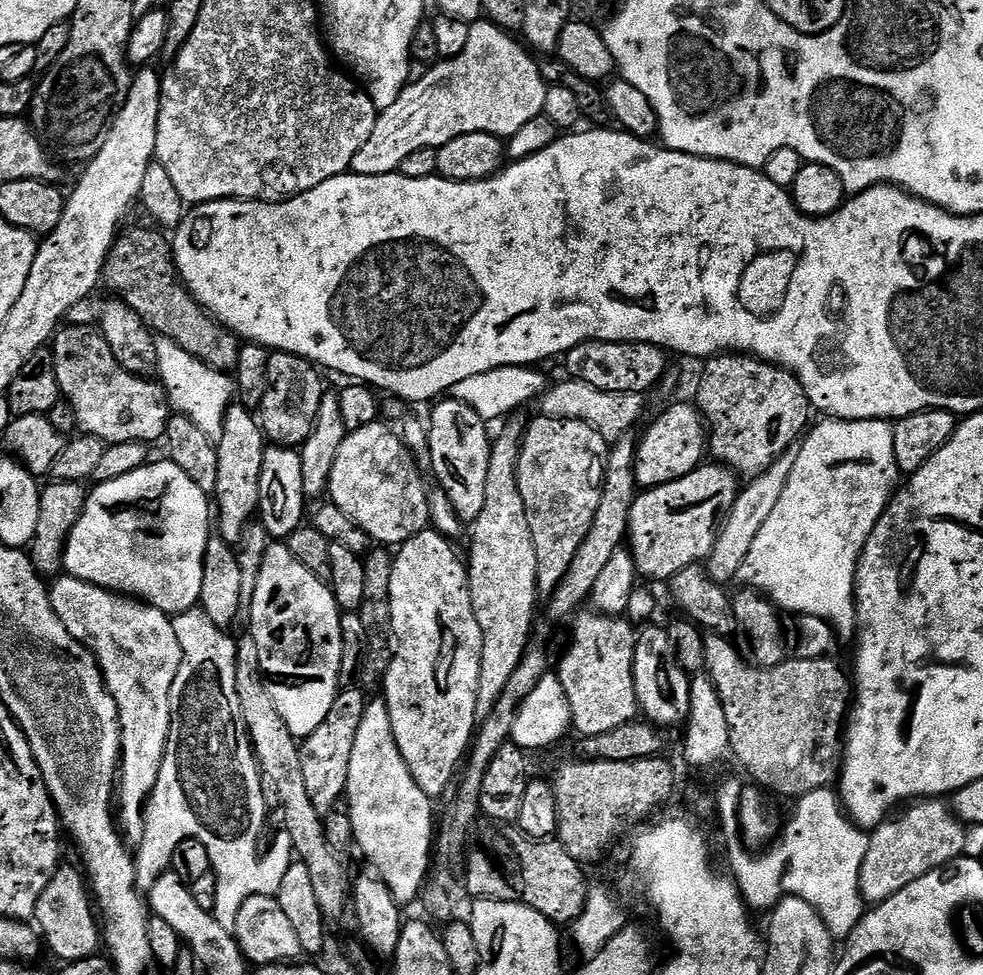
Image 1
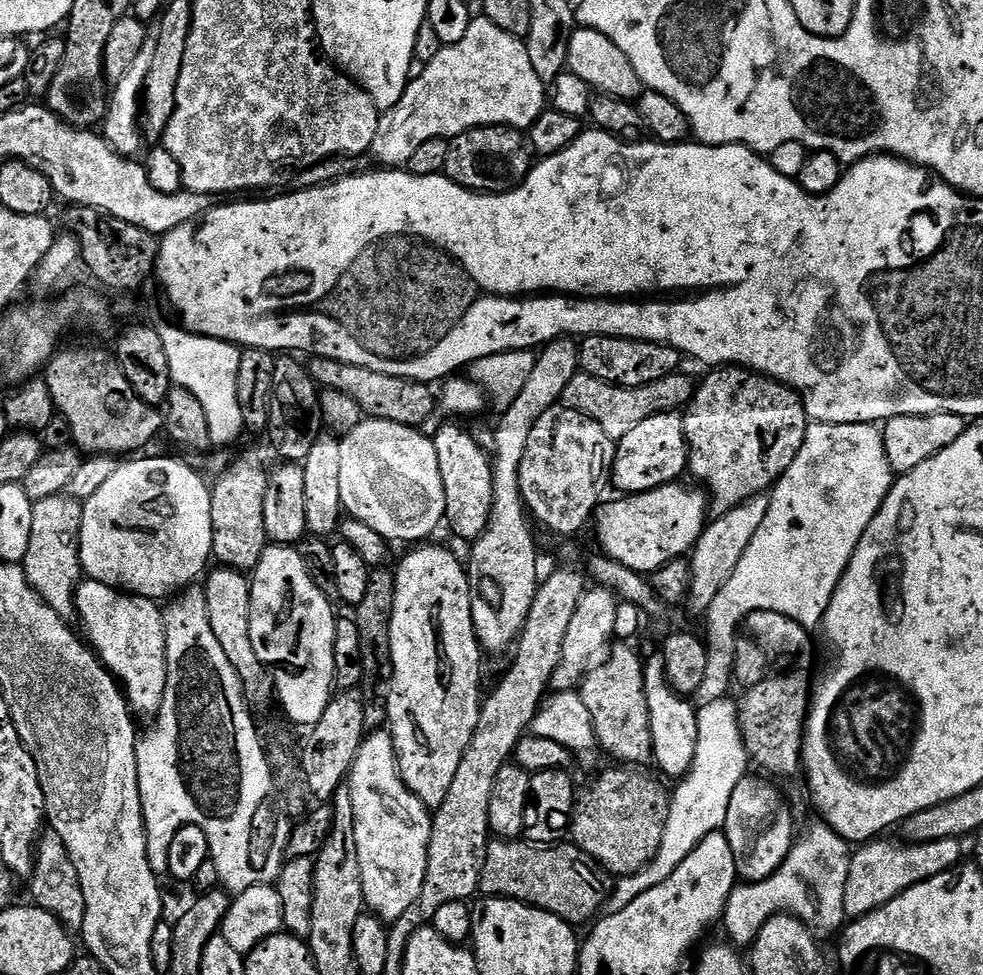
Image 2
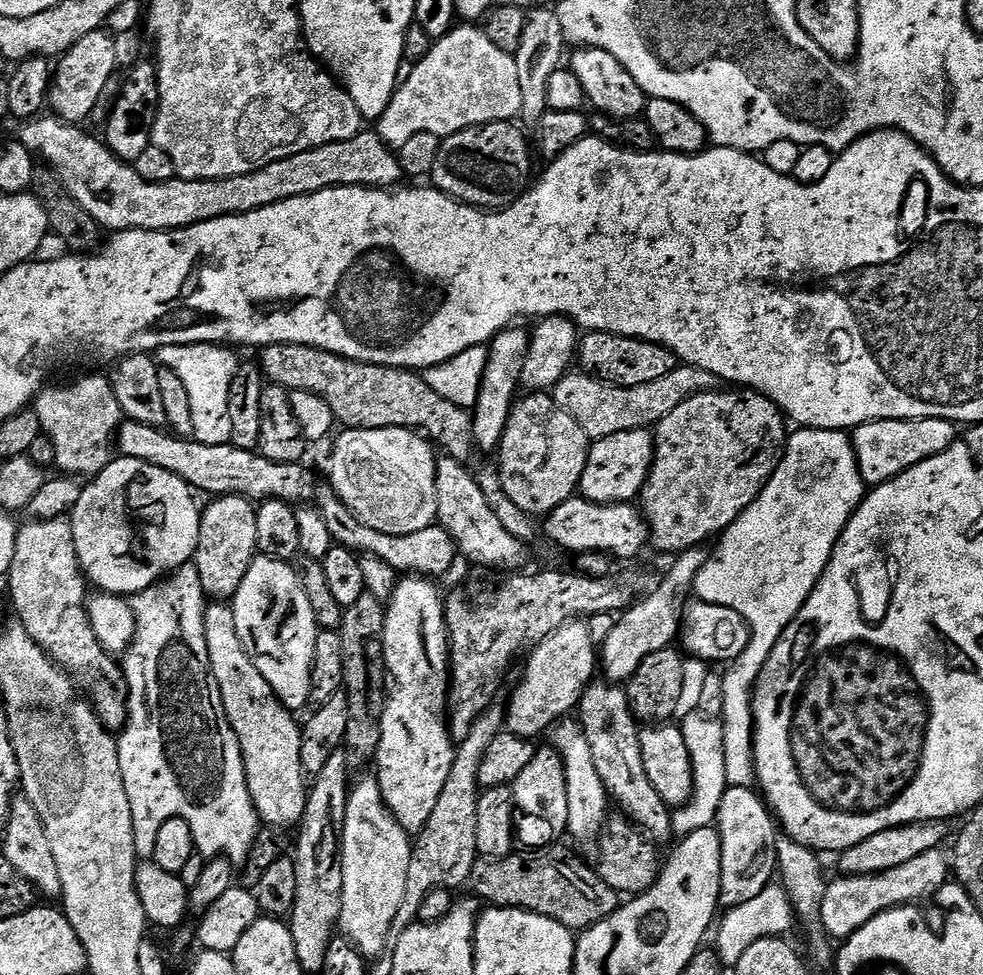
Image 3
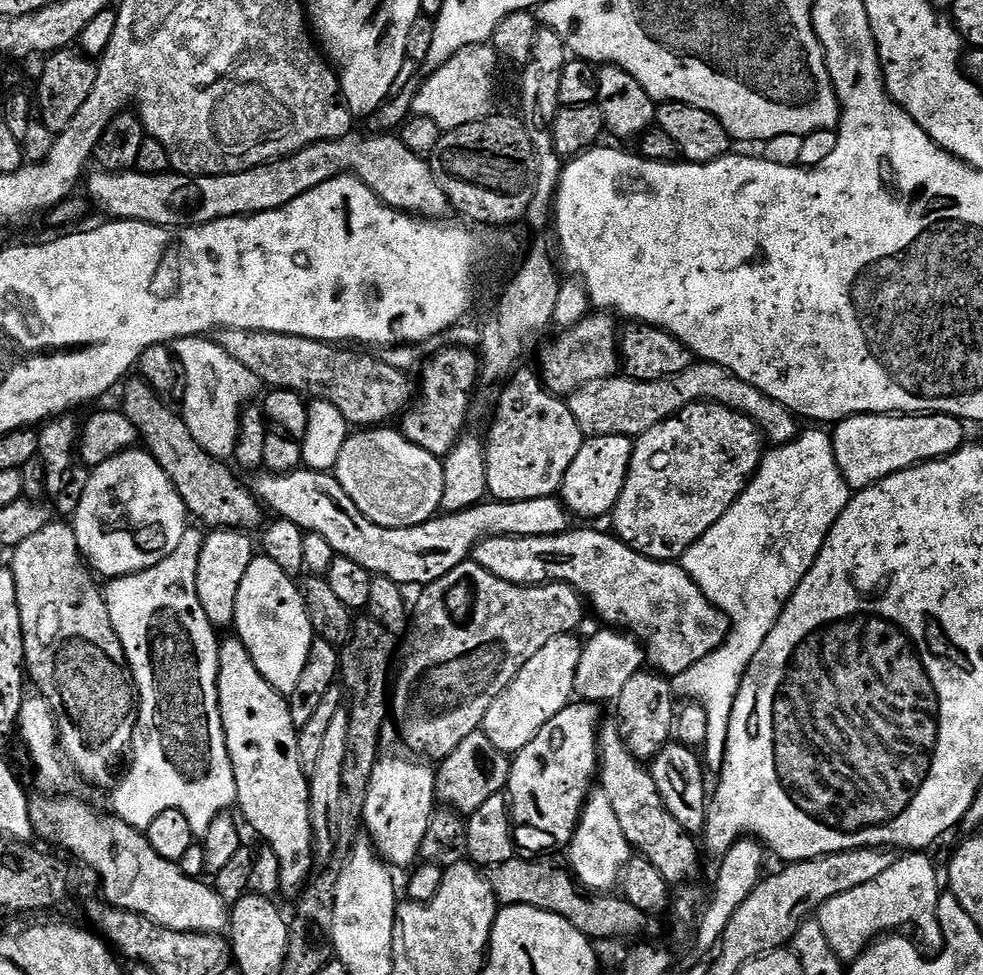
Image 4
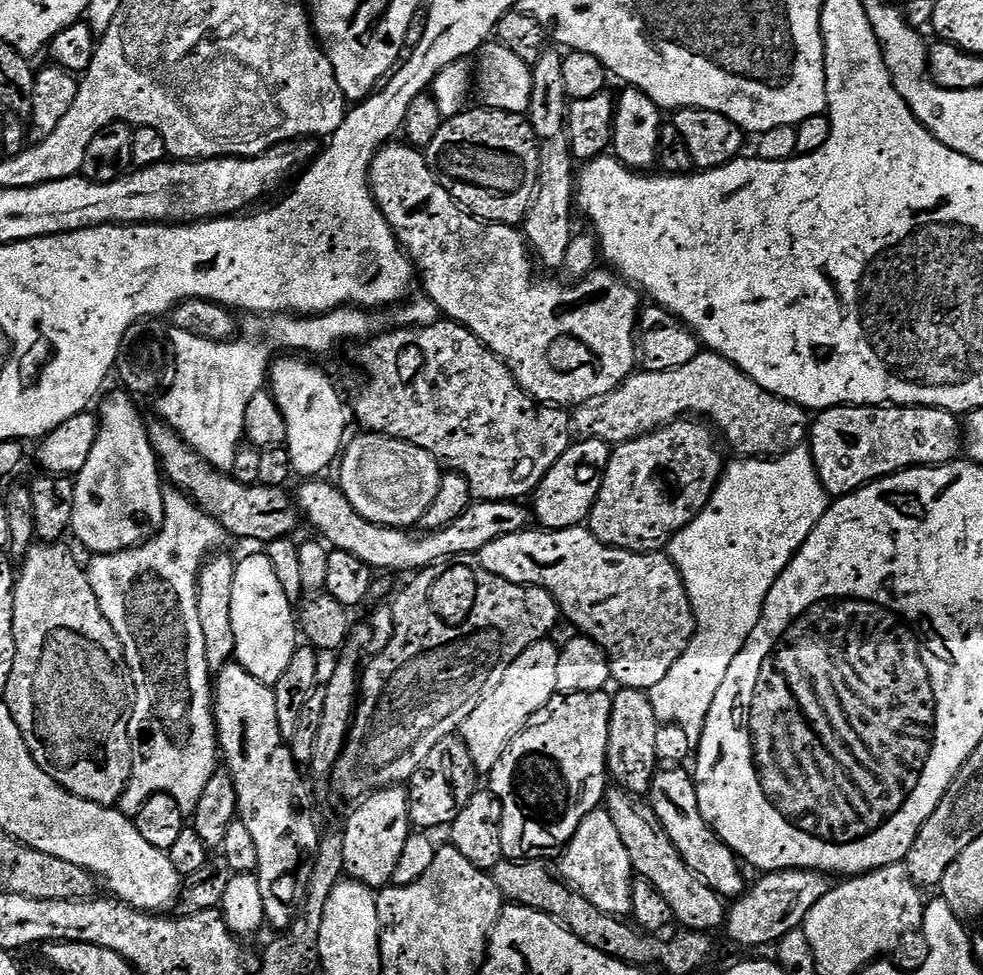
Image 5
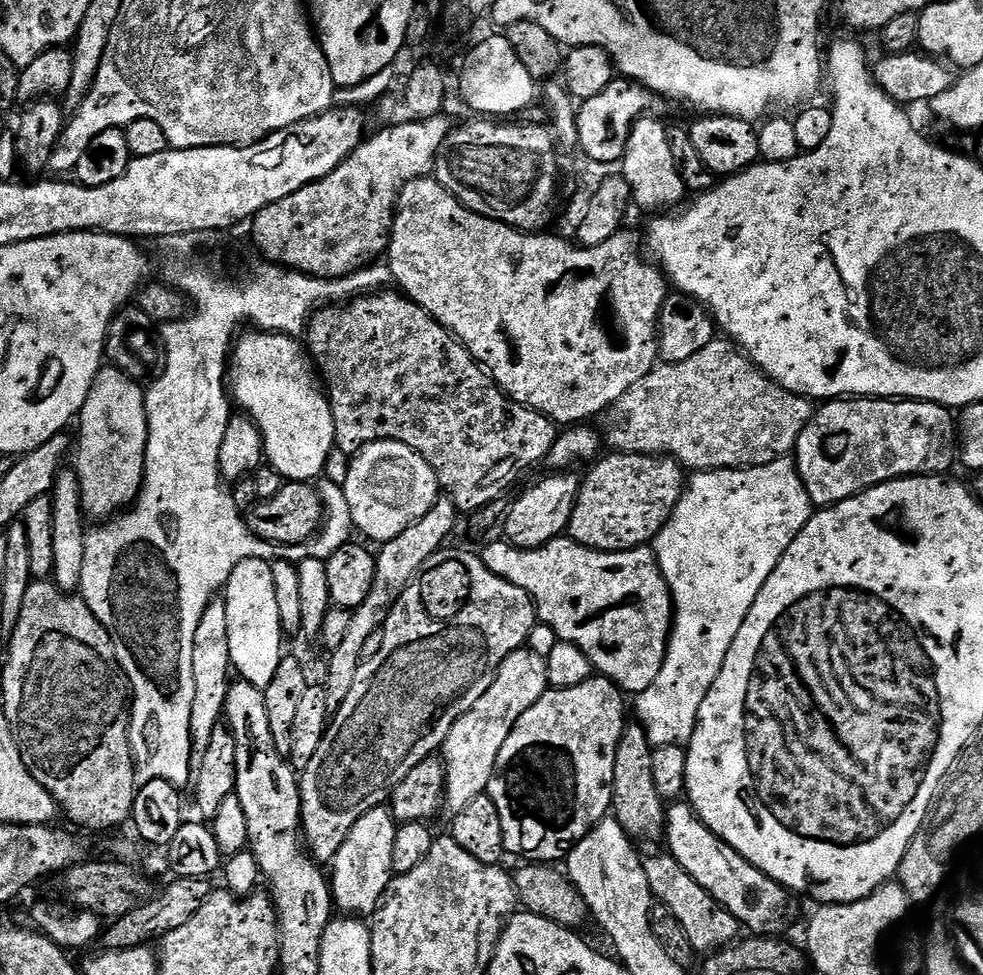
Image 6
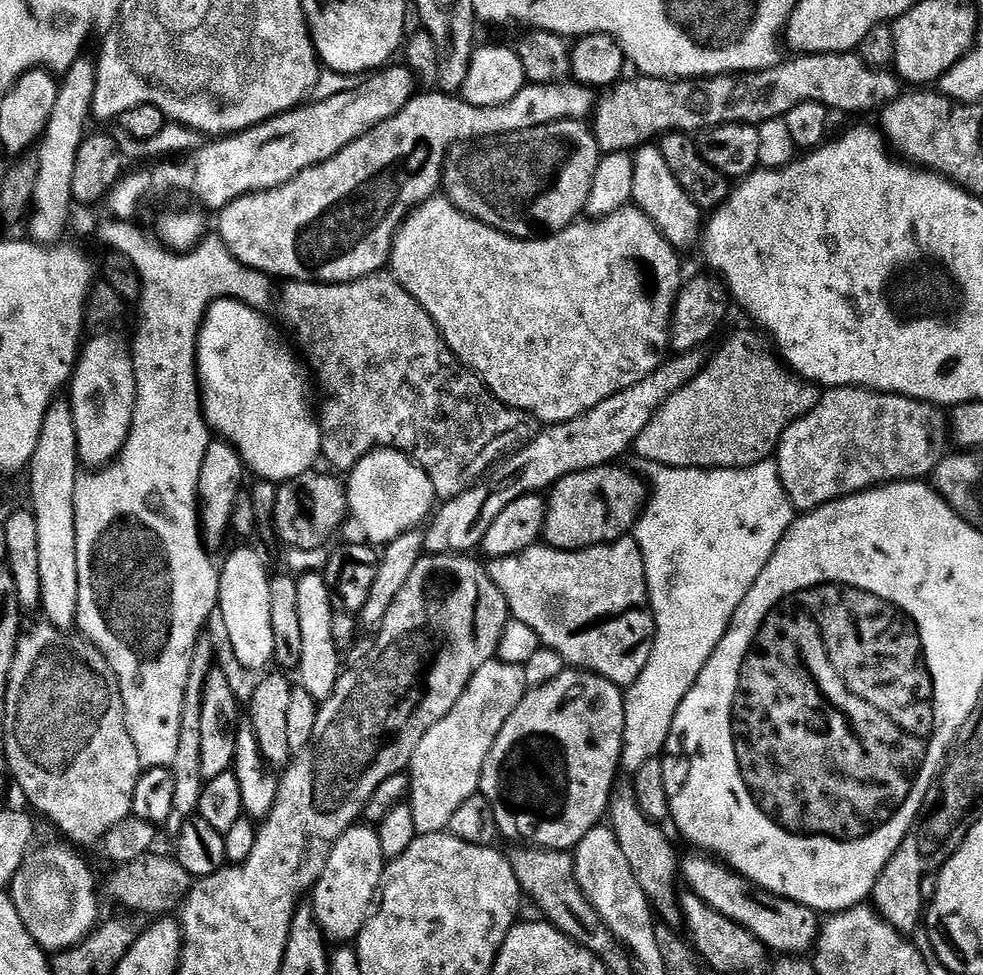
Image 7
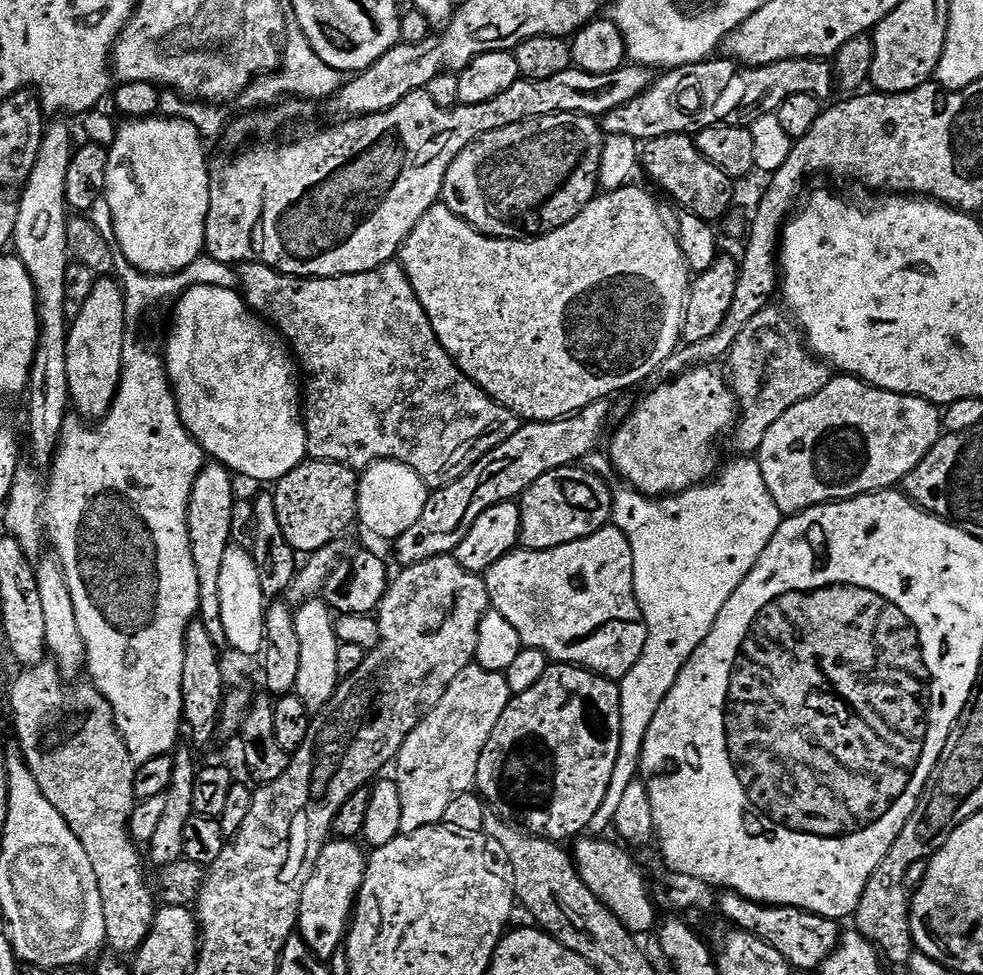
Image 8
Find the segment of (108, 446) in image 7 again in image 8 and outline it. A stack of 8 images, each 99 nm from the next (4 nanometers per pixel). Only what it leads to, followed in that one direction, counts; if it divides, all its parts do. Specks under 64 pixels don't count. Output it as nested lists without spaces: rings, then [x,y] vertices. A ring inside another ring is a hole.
[[[115,279],[95,281],[82,314],[70,324],[66,342],[66,378],[70,382],[70,404],[75,415],[88,422],[99,422],[112,411],[126,363],[124,331],[130,327],[123,287]]]

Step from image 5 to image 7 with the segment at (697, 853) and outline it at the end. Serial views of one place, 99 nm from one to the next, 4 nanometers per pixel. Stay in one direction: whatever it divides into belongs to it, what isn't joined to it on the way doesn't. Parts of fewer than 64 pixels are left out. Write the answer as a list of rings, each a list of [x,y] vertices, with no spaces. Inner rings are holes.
[[[704,854],[684,856],[680,861],[680,876],[689,884],[690,892],[710,905],[720,915],[738,926],[744,927],[754,938],[761,941],[764,947],[776,954],[803,957],[815,949],[820,938],[821,917],[812,908],[802,906],[798,902],[788,900],[785,896],[775,896],[740,876],[727,864],[709,858]]]

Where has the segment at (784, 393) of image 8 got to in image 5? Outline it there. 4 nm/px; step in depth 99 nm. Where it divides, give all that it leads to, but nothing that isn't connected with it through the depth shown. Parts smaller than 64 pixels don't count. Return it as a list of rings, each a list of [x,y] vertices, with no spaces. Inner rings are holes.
[[[701,350],[694,358],[694,362],[686,362],[686,366],[678,366],[678,370],[637,371],[615,388],[610,395],[579,405],[574,412],[574,428],[581,437],[604,440],[610,446],[615,446],[636,440],[639,436],[647,435],[648,432],[666,428],[673,420],[691,416],[703,418],[715,425],[723,443],[725,440],[737,452],[735,455],[740,458],[785,456],[786,453],[801,447],[810,436],[810,416],[805,409],[798,404],[783,400],[781,396],[762,390],[762,386],[758,386],[758,382],[751,380],[738,366],[734,366],[717,352],[707,350]]]

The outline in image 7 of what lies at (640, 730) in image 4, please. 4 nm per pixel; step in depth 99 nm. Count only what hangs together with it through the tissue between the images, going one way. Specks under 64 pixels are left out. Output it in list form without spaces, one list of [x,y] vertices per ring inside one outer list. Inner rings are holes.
[[[619,781],[614,787],[606,814],[609,827],[618,844],[622,846],[622,854],[626,854],[626,862],[630,862],[630,870],[634,870],[634,878],[638,878],[638,886],[642,886],[655,915],[665,925],[679,925],[682,917],[676,880],[678,884],[681,857],[676,856],[676,848],[664,834],[663,827],[645,816],[635,798],[633,785],[629,781]]]

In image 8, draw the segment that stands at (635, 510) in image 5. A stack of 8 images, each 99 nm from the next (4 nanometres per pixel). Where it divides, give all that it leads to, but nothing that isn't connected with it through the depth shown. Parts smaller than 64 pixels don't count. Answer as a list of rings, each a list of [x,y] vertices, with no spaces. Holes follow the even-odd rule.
[[[584,466],[550,470],[519,497],[520,544],[529,552],[541,552],[609,527],[612,519],[612,488],[600,476],[587,472]]]

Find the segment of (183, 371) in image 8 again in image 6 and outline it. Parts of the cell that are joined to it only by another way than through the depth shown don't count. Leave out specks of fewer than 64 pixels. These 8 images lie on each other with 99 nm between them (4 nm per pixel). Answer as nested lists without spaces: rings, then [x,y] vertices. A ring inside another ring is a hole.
[[[251,330],[244,337],[241,335],[235,341],[234,347],[230,352],[230,396],[241,413],[246,414],[255,422],[257,430],[260,432],[261,438],[264,440],[264,454],[267,463],[280,476],[284,477],[288,482],[312,482],[315,476],[323,470],[328,464],[328,455],[334,452],[336,448],[336,427],[334,426],[334,414],[332,407],[328,401],[325,389],[322,387],[321,381],[318,379],[317,369],[314,367],[314,361],[311,356],[307,355],[302,347],[299,339],[291,336],[283,335],[279,332],[265,332],[263,330]]]

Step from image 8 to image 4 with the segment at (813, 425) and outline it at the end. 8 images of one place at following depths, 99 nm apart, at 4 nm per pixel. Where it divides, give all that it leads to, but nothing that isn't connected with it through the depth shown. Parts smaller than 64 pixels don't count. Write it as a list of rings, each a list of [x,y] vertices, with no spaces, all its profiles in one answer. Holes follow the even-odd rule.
[[[869,414],[848,416],[831,429],[832,449],[849,488],[859,490],[907,468],[938,460],[965,447],[965,425],[957,417],[939,414]]]

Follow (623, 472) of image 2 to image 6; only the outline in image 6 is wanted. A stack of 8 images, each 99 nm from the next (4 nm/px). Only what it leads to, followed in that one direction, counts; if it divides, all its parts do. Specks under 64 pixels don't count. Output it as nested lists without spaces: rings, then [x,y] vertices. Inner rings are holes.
[[[548,474],[545,480],[537,482],[533,488],[528,488],[512,505],[503,517],[503,539],[516,548],[541,548],[551,540],[563,537],[572,517],[576,505],[576,496],[580,493],[579,475],[576,474]]]

